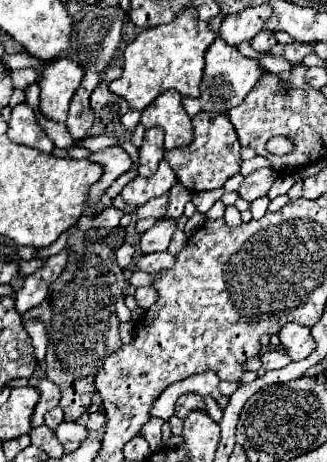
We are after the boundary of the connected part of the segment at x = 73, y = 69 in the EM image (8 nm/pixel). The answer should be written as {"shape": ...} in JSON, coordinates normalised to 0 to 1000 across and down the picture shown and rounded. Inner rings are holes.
{"shape":[[[211,123],[150,132],[131,149],[125,188],[125,245],[144,258],[199,266],[223,201],[242,193],[260,154]]]}

